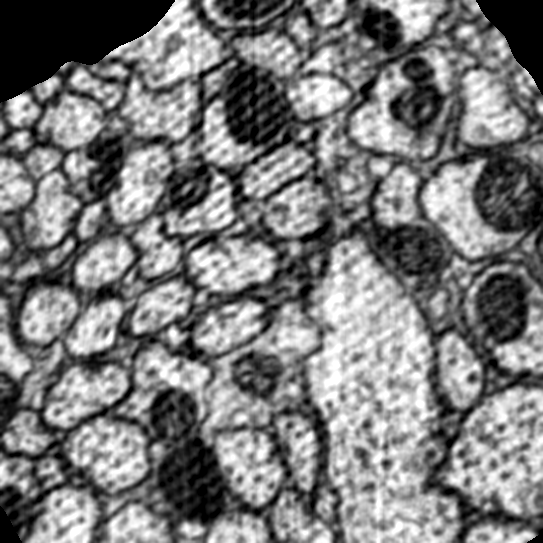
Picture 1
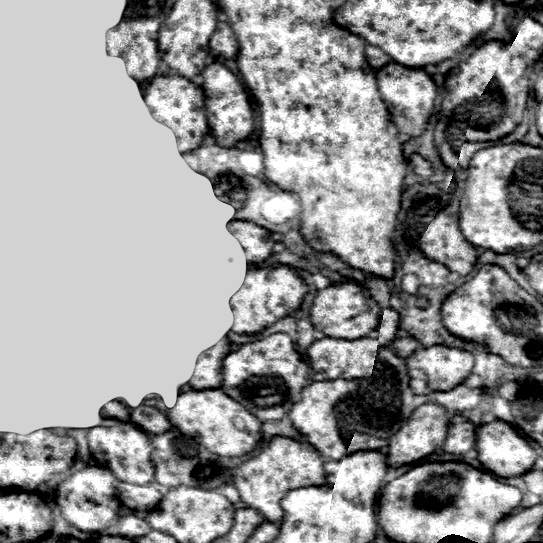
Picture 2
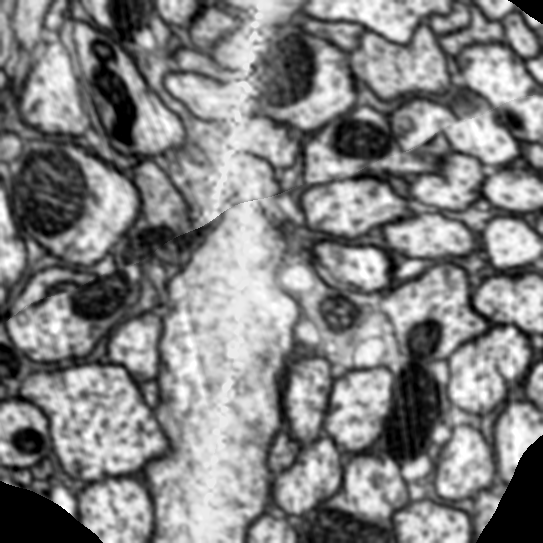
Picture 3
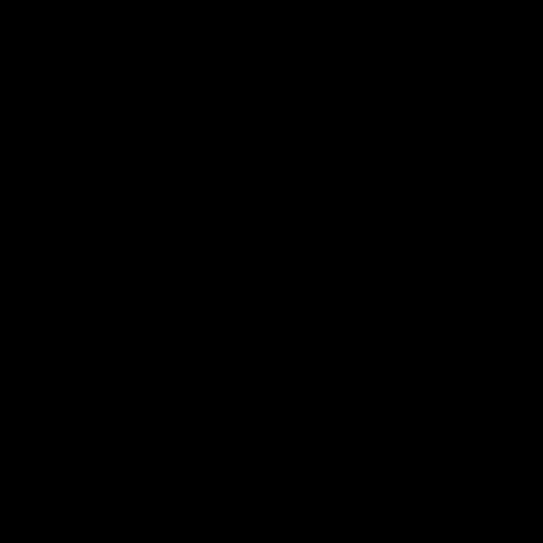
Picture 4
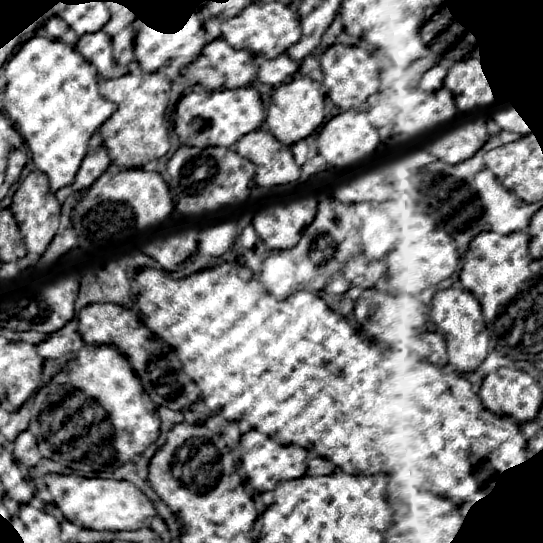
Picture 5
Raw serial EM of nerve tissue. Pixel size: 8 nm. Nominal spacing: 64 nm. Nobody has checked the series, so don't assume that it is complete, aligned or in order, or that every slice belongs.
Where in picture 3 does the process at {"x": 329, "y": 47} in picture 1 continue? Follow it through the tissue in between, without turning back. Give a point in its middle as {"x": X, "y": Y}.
{"x": 188, "y": 59}

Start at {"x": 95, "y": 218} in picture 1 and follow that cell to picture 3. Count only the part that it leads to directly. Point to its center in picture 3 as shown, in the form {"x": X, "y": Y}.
{"x": 538, "y": 158}

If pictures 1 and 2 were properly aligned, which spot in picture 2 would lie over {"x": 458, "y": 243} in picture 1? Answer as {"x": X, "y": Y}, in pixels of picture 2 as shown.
{"x": 474, "y": 176}

